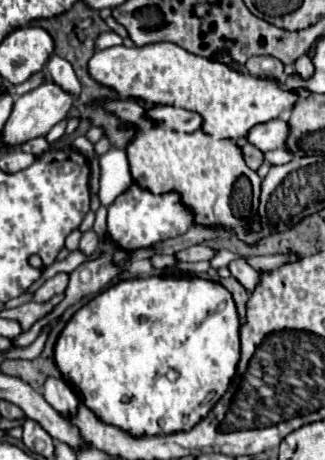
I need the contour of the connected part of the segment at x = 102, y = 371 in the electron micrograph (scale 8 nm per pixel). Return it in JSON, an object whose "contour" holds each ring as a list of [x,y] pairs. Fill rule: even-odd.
{"contour":[[[168,276],[122,280],[122,282],[114,284],[112,288],[104,290],[102,294],[98,294],[88,306],[82,306],[70,318],[70,322],[64,326],[64,330],[60,332],[60,336],[56,340],[54,360],[56,360],[56,366],[58,366],[64,381],[76,390],[82,404],[88,406],[102,422],[118,426],[118,428],[130,432],[132,436],[144,436],[144,434],[146,436],[158,436],[158,434],[164,436],[164,434],[180,432],[180,430],[190,430],[192,426],[196,426],[214,408],[214,404],[222,398],[222,394],[228,390],[232,376],[237,372],[238,358],[240,358],[238,328],[240,328],[240,322],[238,322],[236,304],[234,304],[230,292],[218,282],[202,280],[202,278],[168,278]],[[124,396],[128,396],[126,402],[122,400]]]}

